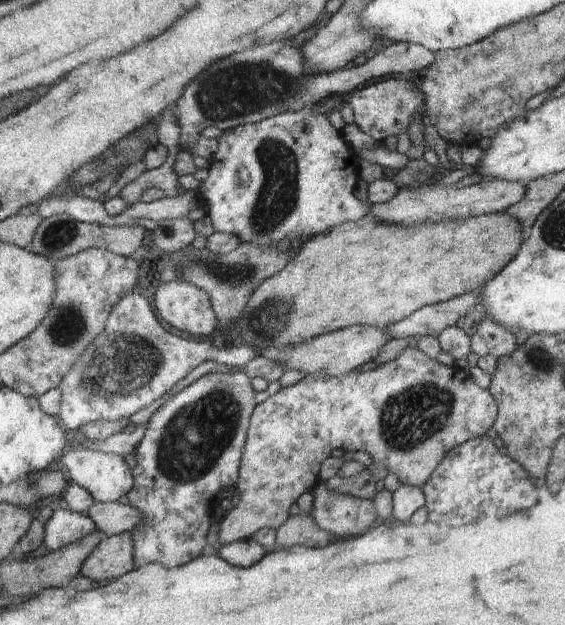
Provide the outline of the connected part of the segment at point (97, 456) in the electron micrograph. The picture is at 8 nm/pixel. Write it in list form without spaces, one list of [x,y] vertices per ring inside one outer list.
[[[90,449],[68,450],[61,459],[69,469],[71,483],[87,488],[101,503],[116,502],[124,496],[129,496],[135,487],[135,471],[128,466],[123,456]]]

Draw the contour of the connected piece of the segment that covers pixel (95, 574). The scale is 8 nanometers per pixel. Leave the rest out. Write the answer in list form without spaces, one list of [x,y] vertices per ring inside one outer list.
[[[130,533],[105,536],[94,554],[85,562],[82,575],[93,581],[120,579],[134,572],[137,564],[136,544]]]

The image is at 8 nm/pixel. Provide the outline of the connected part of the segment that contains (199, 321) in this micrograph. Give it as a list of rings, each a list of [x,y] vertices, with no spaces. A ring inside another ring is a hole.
[[[180,278],[160,286],[155,302],[166,321],[186,334],[202,337],[210,336],[216,328],[210,299],[205,289]]]

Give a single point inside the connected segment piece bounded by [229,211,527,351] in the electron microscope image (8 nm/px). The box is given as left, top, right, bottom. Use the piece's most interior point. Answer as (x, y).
(351, 275)

